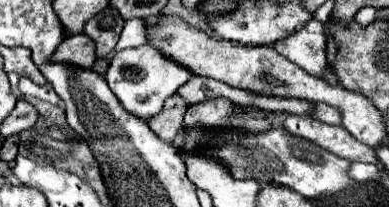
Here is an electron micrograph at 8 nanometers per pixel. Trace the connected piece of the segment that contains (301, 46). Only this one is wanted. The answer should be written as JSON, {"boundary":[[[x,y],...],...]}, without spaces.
{"boundary":[[[311,19],[299,31],[295,31],[287,39],[279,41],[275,45],[275,49],[277,49],[277,53],[281,53],[289,61],[293,61],[295,65],[305,69],[307,73],[321,77],[323,69],[327,67],[325,45],[327,45],[325,25],[321,21]]]}

